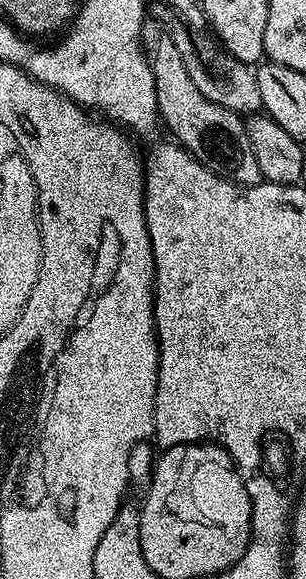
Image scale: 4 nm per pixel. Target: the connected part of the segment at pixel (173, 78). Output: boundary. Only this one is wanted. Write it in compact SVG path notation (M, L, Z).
M162 37L149 56L156 101L161 122L171 131L173 142L178 143L200 165L204 165L221 179L227 179L237 187L255 187L263 182L260 165L256 165L256 153L246 132L243 116L210 100L196 87L188 75L184 58L170 38Z

